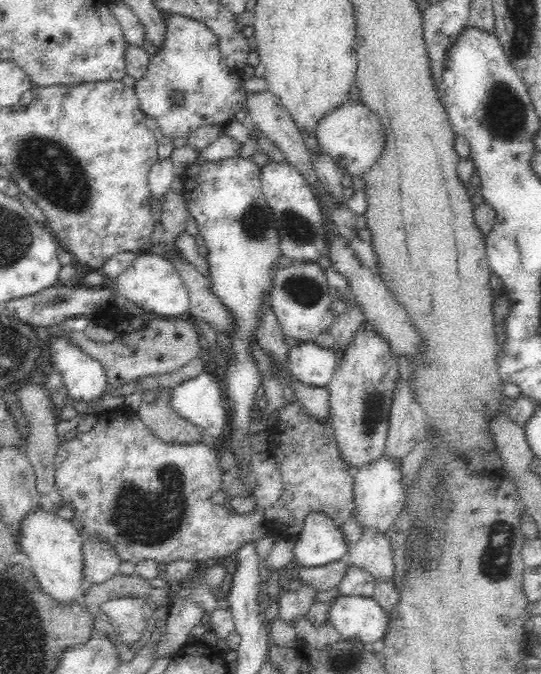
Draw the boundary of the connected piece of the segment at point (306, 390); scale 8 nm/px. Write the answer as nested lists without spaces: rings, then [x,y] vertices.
[[[290,375],[289,380],[291,380],[291,388],[295,392],[297,402],[308,414],[319,418],[321,422],[324,422],[324,418],[325,420],[330,419],[327,387],[302,384],[294,375]]]

